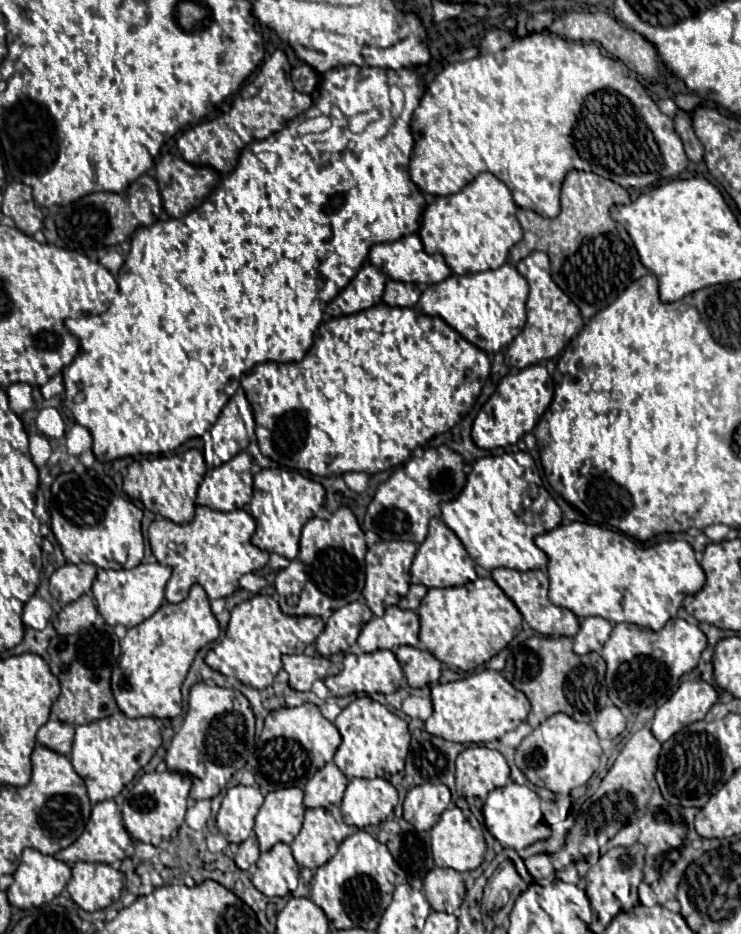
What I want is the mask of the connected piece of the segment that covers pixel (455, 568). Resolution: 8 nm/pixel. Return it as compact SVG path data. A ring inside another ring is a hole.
M433 518L429 522L429 534L425 542L419 546L411 566L411 584L423 584L427 588L449 588L463 586L467 582L473 582L475 578L475 562L463 548L461 540L455 536L453 530L447 528L447 524L441 518Z

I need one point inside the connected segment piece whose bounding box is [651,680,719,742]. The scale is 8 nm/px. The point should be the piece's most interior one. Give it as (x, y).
(691, 702)

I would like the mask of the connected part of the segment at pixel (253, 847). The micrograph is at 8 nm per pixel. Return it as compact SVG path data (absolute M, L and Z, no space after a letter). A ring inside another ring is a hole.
M251 836L249 840L239 844L239 852L235 856L235 864L241 870L249 870L257 860L259 860L259 844L257 844L257 838Z

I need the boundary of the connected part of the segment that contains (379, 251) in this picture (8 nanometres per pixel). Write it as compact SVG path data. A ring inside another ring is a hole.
M409 234L405 238L395 240L395 242L375 244L369 250L369 262L377 264L377 268L381 268L381 272L387 270L389 278L393 278L393 280L411 282L411 284L419 284L419 286L431 286L431 284L443 282L445 278L451 276L451 268L447 266L447 262L443 260L441 254L427 254L423 250L419 234Z

